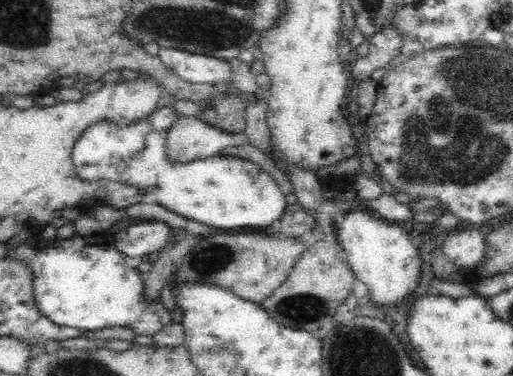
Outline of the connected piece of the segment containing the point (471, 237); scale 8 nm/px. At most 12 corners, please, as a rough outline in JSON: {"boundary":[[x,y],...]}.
{"boundary":[[474,229],[442,241],[442,257],[459,267],[478,266],[486,244]]}

